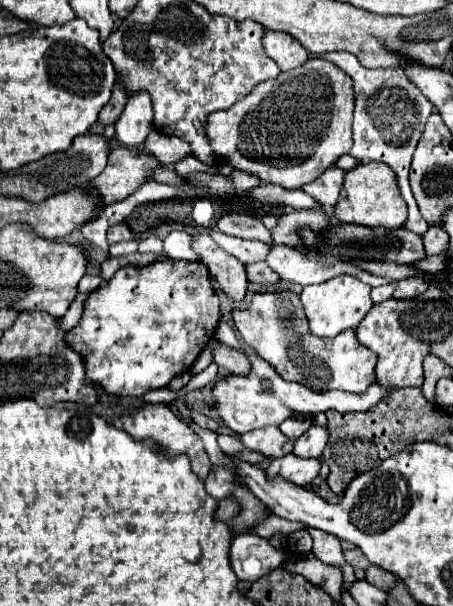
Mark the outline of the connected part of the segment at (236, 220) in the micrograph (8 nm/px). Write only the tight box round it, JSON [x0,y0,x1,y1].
[217,214,271,244]

